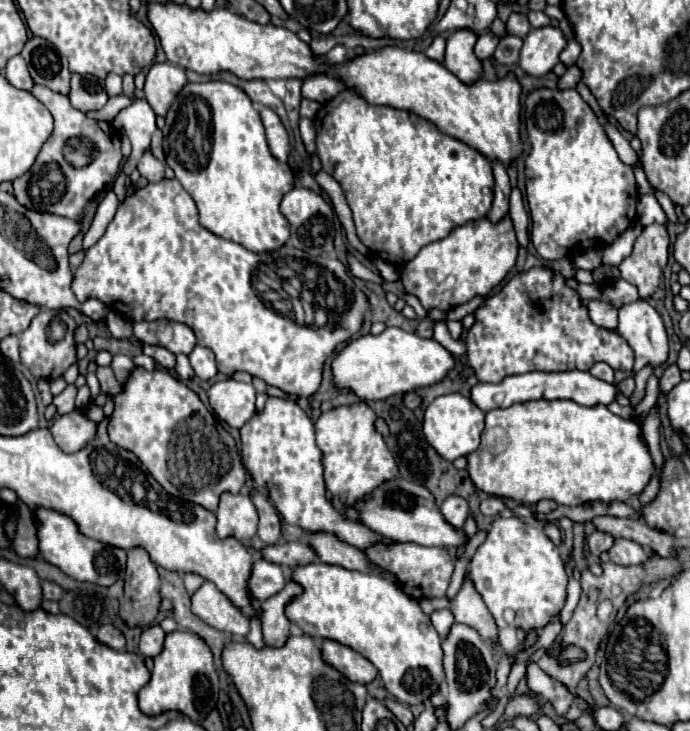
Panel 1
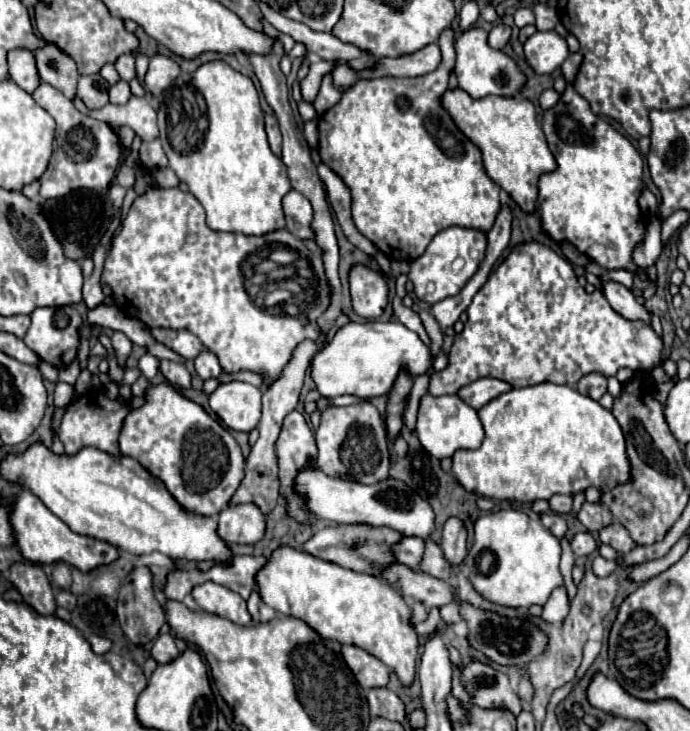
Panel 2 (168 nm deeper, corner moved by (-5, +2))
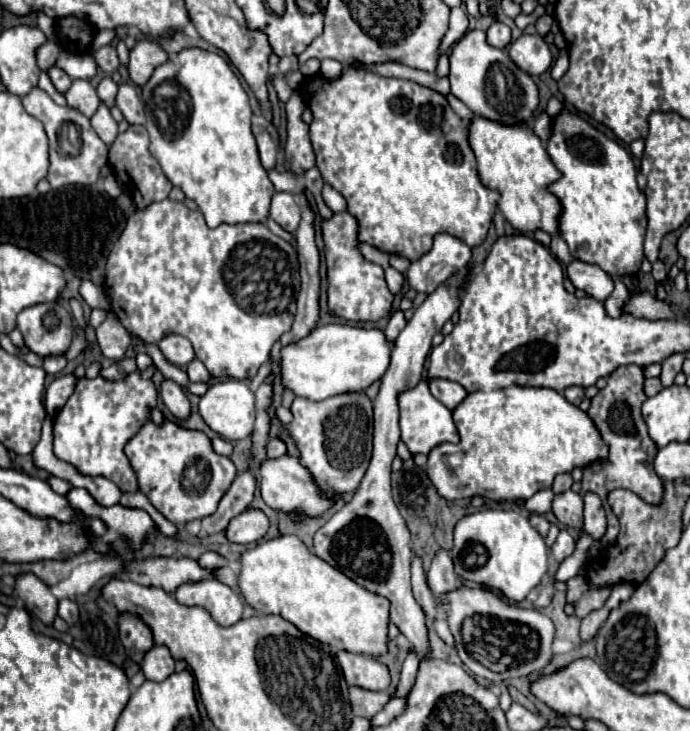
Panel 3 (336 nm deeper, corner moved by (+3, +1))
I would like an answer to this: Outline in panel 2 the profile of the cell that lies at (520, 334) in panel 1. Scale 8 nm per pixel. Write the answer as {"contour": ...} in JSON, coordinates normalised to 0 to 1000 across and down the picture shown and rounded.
{"contour":[[[755,334],[749,337],[741,350],[720,367],[717,375],[709,378],[709,383],[703,386],[703,391],[686,405],[686,413],[680,416],[677,421],[677,430],[680,430],[680,438],[674,440],[674,449],[668,457],[659,460],[659,468],[657,468],[657,476],[651,482],[651,501],[642,506],[642,509],[628,509],[622,514],[622,539],[625,542],[642,542],[642,539],[662,539],[671,528],[694,520],[694,517],[703,517],[703,514],[712,514],[712,517],[723,517],[723,520],[732,520],[738,523],[743,531],[758,531],[758,528],[775,528],[775,525],[787,525],[787,523],[801,523],[801,525],[822,525],[822,528],[833,528],[839,523],[842,514],[854,512],[854,509],[871,509],[877,514],[891,514],[900,503],[917,503],[917,506],[941,506],[946,503],[955,492],[958,492],[958,479],[961,479],[961,468],[958,462],[949,457],[949,451],[943,446],[932,446],[932,440],[909,440],[903,432],[891,430],[891,424],[886,424],[883,413],[877,410],[877,405],[862,397],[859,402],[851,402],[839,386],[836,386],[836,378],[828,367],[828,361],[810,350],[807,345],[801,345],[799,339],[787,337],[787,334]]]}

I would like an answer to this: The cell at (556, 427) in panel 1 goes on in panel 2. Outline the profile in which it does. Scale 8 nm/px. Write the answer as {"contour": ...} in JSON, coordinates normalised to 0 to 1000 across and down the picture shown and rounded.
{"contour":[[[787,523],[781,528],[746,531],[694,561],[694,572],[703,585],[703,602],[691,616],[662,616],[657,621],[657,648],[665,662],[706,681],[720,684],[752,684],[775,687],[796,684],[801,676],[839,676],[854,665],[862,665],[868,673],[883,673],[894,662],[914,657],[914,632],[906,613],[906,596],[886,566],[865,547],[839,539],[830,528],[810,528]]]}

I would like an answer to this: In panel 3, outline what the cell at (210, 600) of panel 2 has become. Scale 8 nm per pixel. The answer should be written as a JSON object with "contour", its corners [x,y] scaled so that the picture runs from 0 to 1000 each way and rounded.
{"contour":[[[314,792],[265,798],[254,808],[254,819],[262,828],[283,828],[300,833],[306,844],[323,858],[343,852],[352,839],[352,822],[346,819],[346,814]]]}

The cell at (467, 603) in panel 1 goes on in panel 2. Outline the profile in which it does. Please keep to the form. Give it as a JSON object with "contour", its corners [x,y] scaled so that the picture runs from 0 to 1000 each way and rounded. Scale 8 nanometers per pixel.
{"contour":[[[593,824],[593,829],[596,829],[596,834],[599,834],[599,854],[619,848],[622,834],[619,834],[619,829],[616,829],[613,824]]]}

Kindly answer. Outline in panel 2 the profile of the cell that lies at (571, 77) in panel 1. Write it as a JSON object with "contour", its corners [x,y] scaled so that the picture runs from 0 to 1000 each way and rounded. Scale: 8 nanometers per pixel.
{"contour":[[[796,120],[796,123],[790,123],[787,129],[784,129],[784,134],[781,134],[781,140],[784,140],[784,148],[787,150],[793,150],[793,148],[799,148],[799,145],[804,145],[804,140],[810,137],[810,126],[804,123],[804,120]]]}

